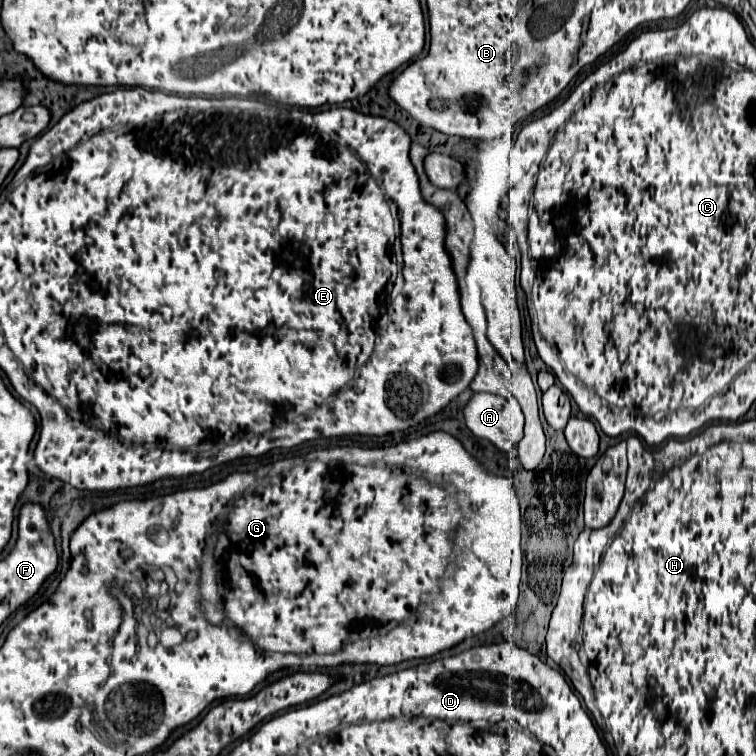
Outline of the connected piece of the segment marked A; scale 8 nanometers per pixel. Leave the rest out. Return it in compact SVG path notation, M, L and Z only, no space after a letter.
M474 394L464 408L466 426L474 436L486 438L502 450L518 446L524 428L524 416L516 398L496 394Z

